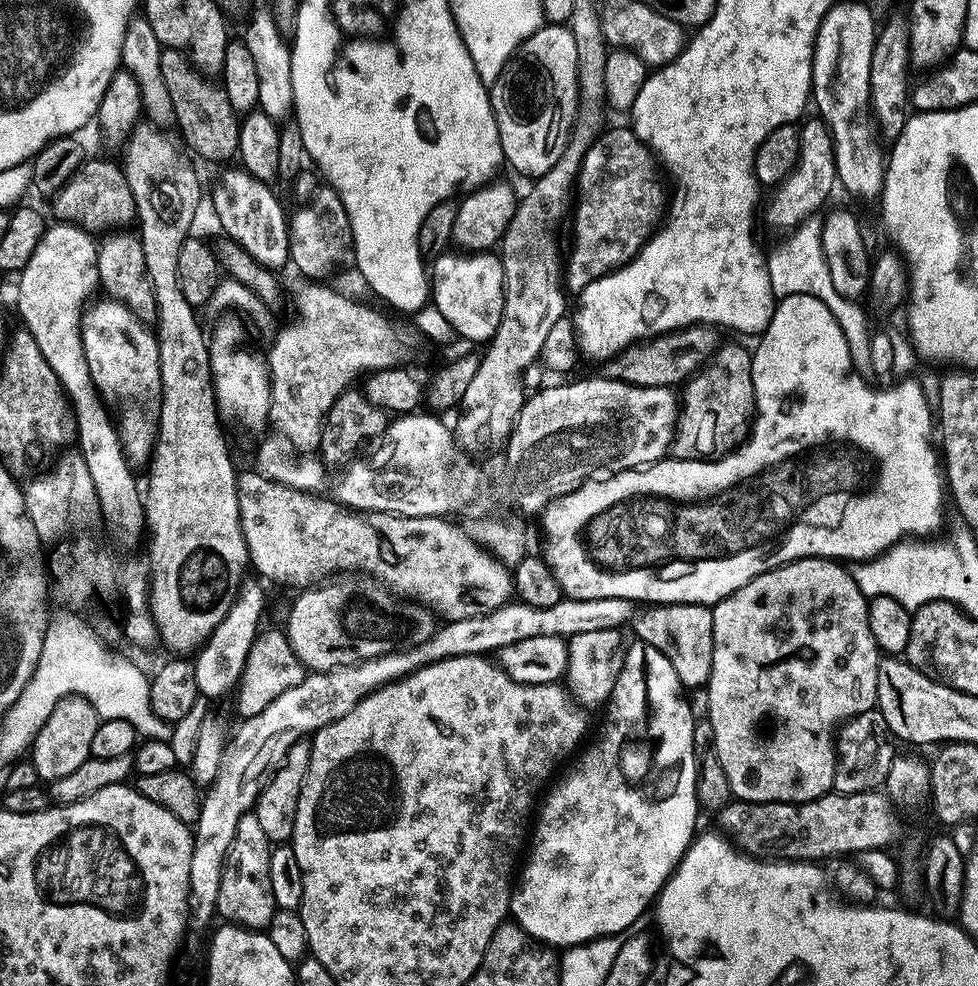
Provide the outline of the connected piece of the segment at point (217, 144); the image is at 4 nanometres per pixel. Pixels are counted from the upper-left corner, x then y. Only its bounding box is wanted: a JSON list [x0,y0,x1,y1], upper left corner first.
[162,48,241,160]

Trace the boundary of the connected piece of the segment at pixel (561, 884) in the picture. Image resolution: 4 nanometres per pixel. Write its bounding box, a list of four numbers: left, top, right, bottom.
[510,639,698,946]

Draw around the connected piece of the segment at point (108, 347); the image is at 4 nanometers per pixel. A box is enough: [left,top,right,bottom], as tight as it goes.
[81,298,160,465]

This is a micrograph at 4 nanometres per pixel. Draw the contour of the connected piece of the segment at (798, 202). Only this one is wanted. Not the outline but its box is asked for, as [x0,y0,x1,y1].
[768,118,837,228]

